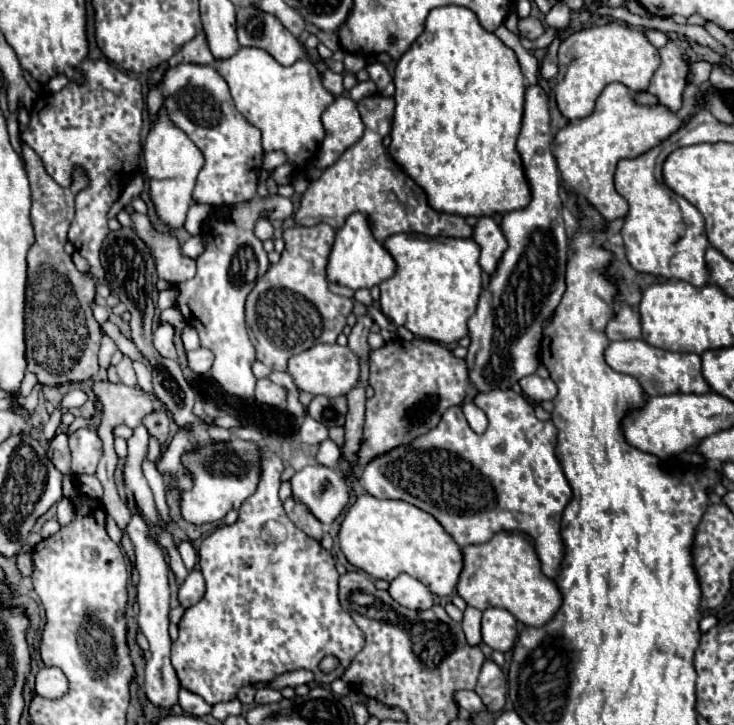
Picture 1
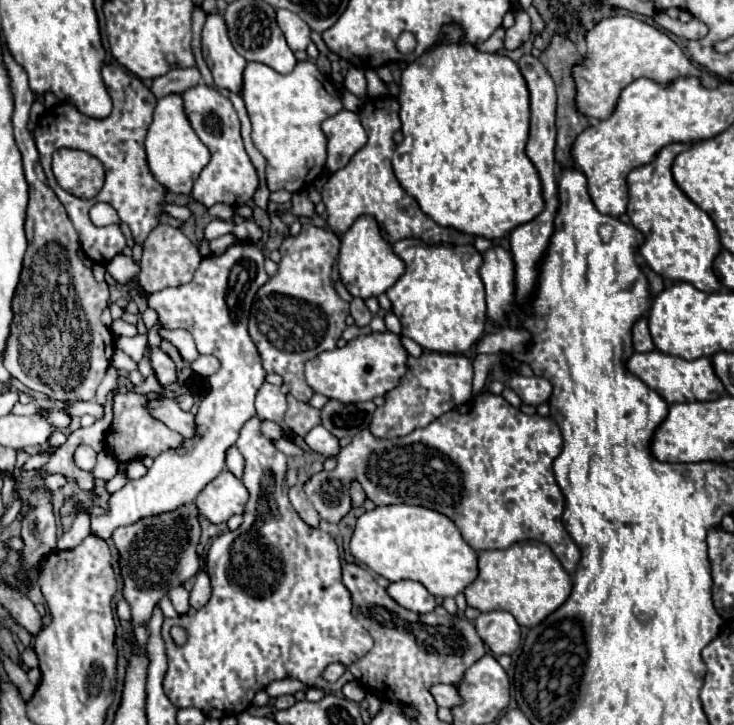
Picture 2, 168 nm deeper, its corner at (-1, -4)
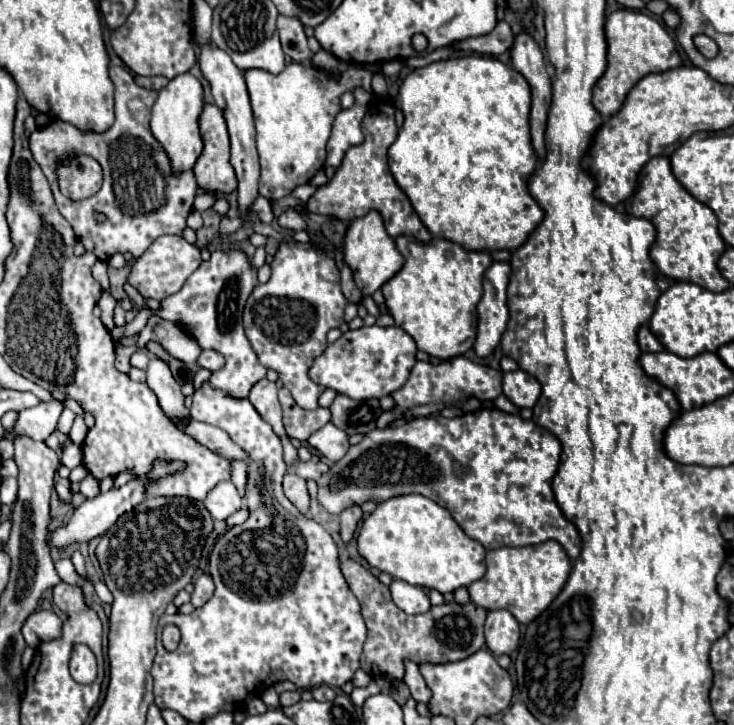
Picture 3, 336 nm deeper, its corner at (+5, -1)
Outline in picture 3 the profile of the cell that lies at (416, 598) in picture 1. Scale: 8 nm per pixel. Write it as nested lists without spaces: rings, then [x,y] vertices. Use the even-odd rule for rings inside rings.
[[[396,579],[390,585],[390,591],[392,591],[394,603],[406,613],[426,613],[430,609],[430,599],[426,589],[418,585],[410,585],[406,581]]]

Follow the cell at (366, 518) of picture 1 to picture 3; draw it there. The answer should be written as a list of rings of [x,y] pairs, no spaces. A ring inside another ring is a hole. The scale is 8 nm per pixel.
[[[398,495],[392,497],[376,507],[372,515],[368,515],[360,527],[358,533],[358,551],[360,555],[378,571],[390,573],[394,579],[402,579],[406,583],[426,587],[426,589],[438,589],[440,593],[456,591],[458,587],[468,587],[470,583],[478,581],[486,573],[484,555],[486,549],[476,539],[470,539],[462,527],[454,521],[452,513],[432,499],[424,495]]]

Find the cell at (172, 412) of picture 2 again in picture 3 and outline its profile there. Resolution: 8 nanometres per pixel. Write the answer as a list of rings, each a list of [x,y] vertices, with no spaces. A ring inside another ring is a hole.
[[[190,419],[188,425],[180,425],[176,421],[176,425],[188,433],[190,437],[194,437],[196,441],[200,441],[202,445],[206,445],[208,449],[212,449],[214,453],[220,453],[222,457],[230,457],[230,459],[240,459],[240,461],[246,461],[248,459],[248,453],[238,447],[230,437],[228,433],[224,433],[220,427],[214,427],[214,425],[208,425],[208,423],[200,423],[200,421],[194,421]]]

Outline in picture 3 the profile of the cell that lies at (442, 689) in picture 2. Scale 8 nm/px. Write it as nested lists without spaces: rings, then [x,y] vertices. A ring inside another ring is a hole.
[[[404,661],[404,669],[406,669],[406,685],[410,687],[410,693],[412,693],[412,697],[416,699],[416,701],[422,701],[422,703],[426,703],[428,701],[428,697],[430,697],[430,689],[426,687],[426,683],[424,683],[424,679],[420,677],[420,671],[418,671],[418,665],[414,663],[414,661]]]

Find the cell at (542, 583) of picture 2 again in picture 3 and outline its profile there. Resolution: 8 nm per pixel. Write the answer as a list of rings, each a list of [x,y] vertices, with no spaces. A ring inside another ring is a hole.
[[[544,541],[528,547],[492,549],[486,553],[486,567],[482,581],[468,587],[470,599],[488,611],[508,609],[520,623],[530,623],[556,599],[570,575],[572,561],[558,541]]]

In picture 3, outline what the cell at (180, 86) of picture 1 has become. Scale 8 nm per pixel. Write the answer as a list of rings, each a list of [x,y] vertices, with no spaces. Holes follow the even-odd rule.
[[[206,103],[200,117],[200,133],[204,151],[194,165],[198,185],[216,193],[230,193],[236,189],[236,175],[230,165],[230,139],[224,125],[224,115],[216,105]]]

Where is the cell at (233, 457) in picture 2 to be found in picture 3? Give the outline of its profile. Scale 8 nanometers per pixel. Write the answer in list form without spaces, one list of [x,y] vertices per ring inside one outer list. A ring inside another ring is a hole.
[[[232,461],[234,471],[232,471],[232,483],[236,485],[240,495],[246,495],[246,483],[248,483],[248,467],[244,461]]]

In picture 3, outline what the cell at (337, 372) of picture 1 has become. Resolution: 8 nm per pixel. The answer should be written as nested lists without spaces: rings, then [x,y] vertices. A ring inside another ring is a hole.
[[[372,325],[362,329],[348,329],[338,341],[328,345],[328,349],[314,361],[310,377],[312,381],[348,397],[380,399],[392,395],[408,381],[414,363],[416,343],[404,329]]]

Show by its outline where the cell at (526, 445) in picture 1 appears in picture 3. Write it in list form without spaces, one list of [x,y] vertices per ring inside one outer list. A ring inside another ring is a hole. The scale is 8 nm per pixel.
[[[478,409],[456,419],[418,417],[404,425],[392,425],[366,433],[358,445],[352,445],[348,453],[318,479],[318,501],[328,513],[336,515],[370,499],[382,503],[396,495],[418,493],[450,509],[466,535],[480,541],[486,549],[498,549],[504,545],[538,545],[548,539],[556,539],[574,561],[580,555],[582,537],[560,511],[552,491],[552,479],[558,471],[560,453],[562,451],[558,451],[558,441],[552,433],[540,429],[534,421],[524,421],[518,415],[498,409]]]

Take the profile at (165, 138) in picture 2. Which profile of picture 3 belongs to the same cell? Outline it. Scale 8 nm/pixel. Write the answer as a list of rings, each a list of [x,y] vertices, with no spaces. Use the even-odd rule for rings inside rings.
[[[182,73],[174,77],[158,93],[158,99],[152,107],[152,121],[150,121],[152,133],[164,145],[164,151],[168,153],[176,173],[184,169],[192,169],[204,149],[200,139],[200,127],[198,127],[202,107],[204,107],[204,89],[202,89],[202,83],[192,73]]]

